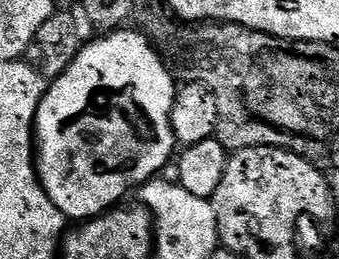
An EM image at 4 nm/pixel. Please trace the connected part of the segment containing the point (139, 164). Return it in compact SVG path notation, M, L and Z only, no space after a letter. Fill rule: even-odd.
M132 27L117 29L115 33L105 33L97 38L97 41L92 41L89 45L87 42L74 59L74 63L70 63L70 67L66 67L66 71L62 71L62 75L58 75L45 88L44 98L38 107L34 122L34 164L36 176L40 179L40 186L50 197L54 207L58 207L58 211L62 211L64 218L72 220L73 217L73 222L76 223L90 221L92 218L108 212L109 209L119 206L123 202L120 200L131 189L132 192L139 190L141 185L153 180L159 174L161 167L173 160L172 152L176 149L176 153L178 149L178 142L172 130L172 108L176 102L178 81L156 46L144 36L143 32Z

